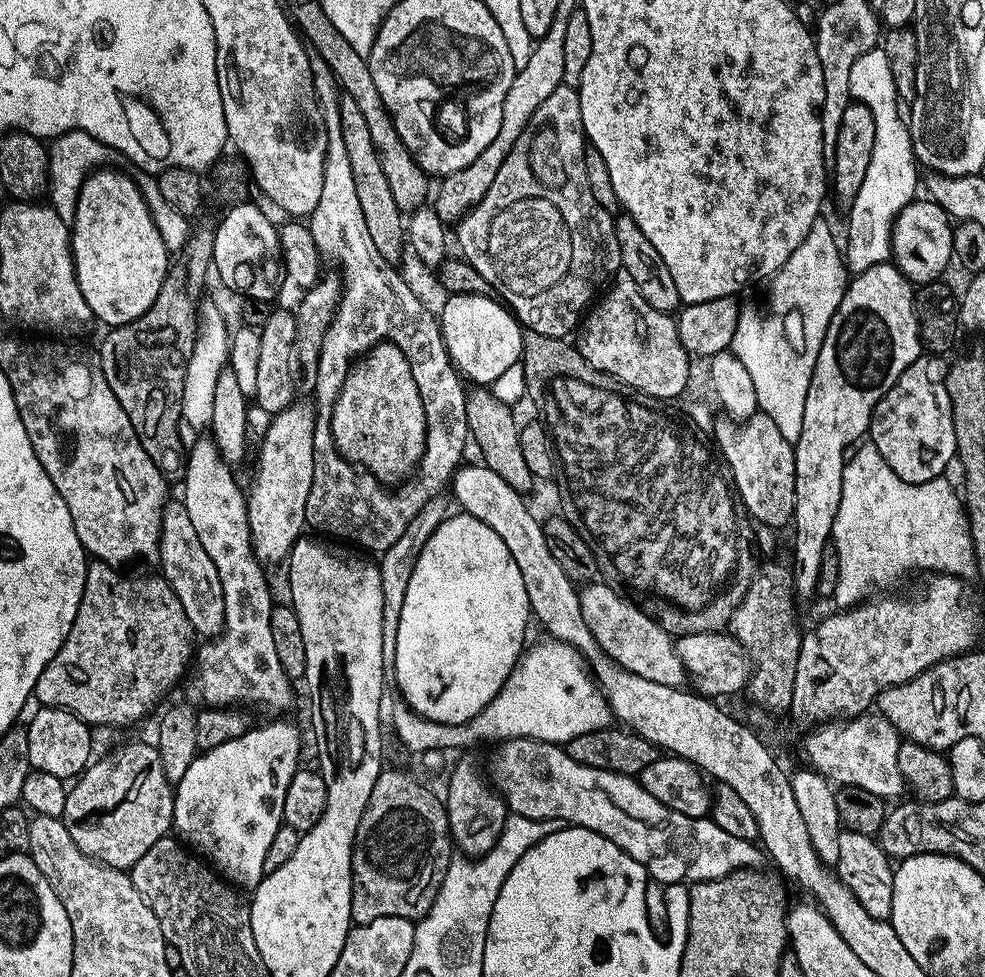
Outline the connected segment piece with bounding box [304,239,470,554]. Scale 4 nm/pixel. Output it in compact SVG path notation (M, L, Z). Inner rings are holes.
M365 239L356 242L342 261L342 291L340 305L336 307L336 317L330 322L326 330L326 338L322 338L322 352L318 358L318 372L340 372L340 376L348 378L350 362L370 351L374 345L387 342L398 346L402 354L406 354L406 362L410 362L410 374L414 374L418 394L422 396L422 406L426 410L426 446L424 457L420 459L418 467L410 482L401 483L396 487L388 487L380 483L375 476L363 468L349 464L339 452L336 444L328 444L328 460L314 460L314 479L311 483L310 495L306 498L305 525L316 528L328 538L337 541L349 540L360 548L369 548L372 552L383 554L388 548L398 542L398 538L405 533L407 526L418 514L419 508L426 505L430 498L443 493L449 487L457 468L461 467L464 447L470 444L468 419L466 418L466 384L456 367L452 364L444 339L440 333L440 321L435 311L431 312L422 301L416 297L416 292L396 273L397 269L387 264L374 250L374 242Z

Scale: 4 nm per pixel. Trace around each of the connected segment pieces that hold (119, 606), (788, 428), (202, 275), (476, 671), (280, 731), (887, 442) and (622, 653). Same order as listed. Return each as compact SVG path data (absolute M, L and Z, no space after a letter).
M93 559L86 570L86 582L82 590L82 598L78 606L78 614L74 618L74 622L70 626L70 634L66 634L66 638L62 642L62 646L58 650L58 654L54 654L54 658L46 666L46 670L42 670L42 674L36 683L36 691L34 700L37 705L45 708L64 708L67 712L72 712L78 718L82 718L89 726L97 726L96 724L132 724L135 720L140 720L176 683L180 680L180 675L184 671L189 671L190 661L194 656L194 644L192 648L192 640L194 641L194 633L190 622L186 618L186 610L182 610L182 602L178 602L178 594L174 594L174 590L168 584L168 581L156 576L144 576L141 580L135 580L132 576L120 576L117 569L111 568L110 565L104 564L102 561Z
M828 222L824 225L822 240L816 240L816 244L814 244L810 272L800 272L800 260L796 260L796 264L792 264L792 268L782 265L775 276L771 277L772 289L768 292L768 316L755 316L748 310L740 313L736 333L732 339L731 351L736 353L742 366L746 366L746 371L749 372L750 378L754 382L754 394L759 411L774 418L774 426L778 426L782 438L795 442L802 434L802 410L806 410L806 390L810 390L811 378L811 376L784 376L784 372L808 372L808 368L814 370L818 350L822 346L822 340L830 326L830 318L834 318L834 314L842 302L849 279L850 272L847 263L841 247L839 250L836 244L833 227Z
M215 219L204 220L191 229L187 246L168 265L168 277L152 308L129 324L115 325L98 347L100 365L114 398L122 402L142 450L168 478L179 477L186 463L186 444L180 441L182 398L190 354L198 339L200 291L213 267L216 226Z
M467 514L449 515L448 519L441 522L432 536L421 550L414 572L410 575L409 586L406 589L405 601L402 604L402 614L396 631L396 649L390 657L390 672L396 675L396 688L401 692L403 703L412 711L417 712L423 720L433 720L435 724L465 724L470 718L479 714L485 706L494 699L508 680L508 675L516 667L522 653L525 651L524 631L530 624L530 609L528 595L526 594L526 582L522 582L522 573L518 571L518 562L506 550L506 542L486 526L486 522L478 522L478 518Z
M284 720L264 724L261 728L249 727L240 737L230 738L209 752L199 753L190 762L186 774L174 784L172 828L175 835L201 857L211 861L223 879L241 889L255 889L266 875L266 850L270 850L270 842L274 842L274 834L278 834L283 821L286 789L298 770L299 760L300 732Z
M921 354L898 378L898 382L878 402L872 411L870 425L870 443L882 454L882 458L902 478L911 484L921 484L927 480L943 477L948 463L954 460L956 453L954 418L950 394L947 393L946 381L949 370L947 363L936 354Z
M588 582L579 589L582 618L590 626L590 634L598 646L618 666L636 676L650 678L650 682L662 682L662 686L681 687L686 680L684 661L681 653L676 653L673 637L661 624L656 623L631 600L616 592L609 584Z

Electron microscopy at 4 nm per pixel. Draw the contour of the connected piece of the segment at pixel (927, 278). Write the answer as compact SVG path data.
M917 198L898 213L896 223L892 225L891 259L913 285L931 284L945 275L943 272L947 270L948 263L952 264L954 260L953 227L949 215L931 198Z

